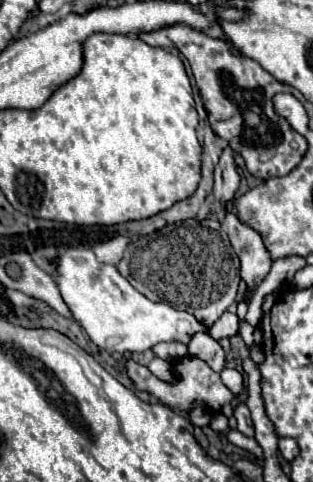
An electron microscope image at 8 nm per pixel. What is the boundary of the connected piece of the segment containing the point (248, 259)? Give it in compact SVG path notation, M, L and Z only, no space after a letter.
M225 210L221 228L227 232L229 242L241 260L241 278L247 282L249 288L255 288L269 274L273 262L259 232L255 232L249 224L243 224L229 210Z

